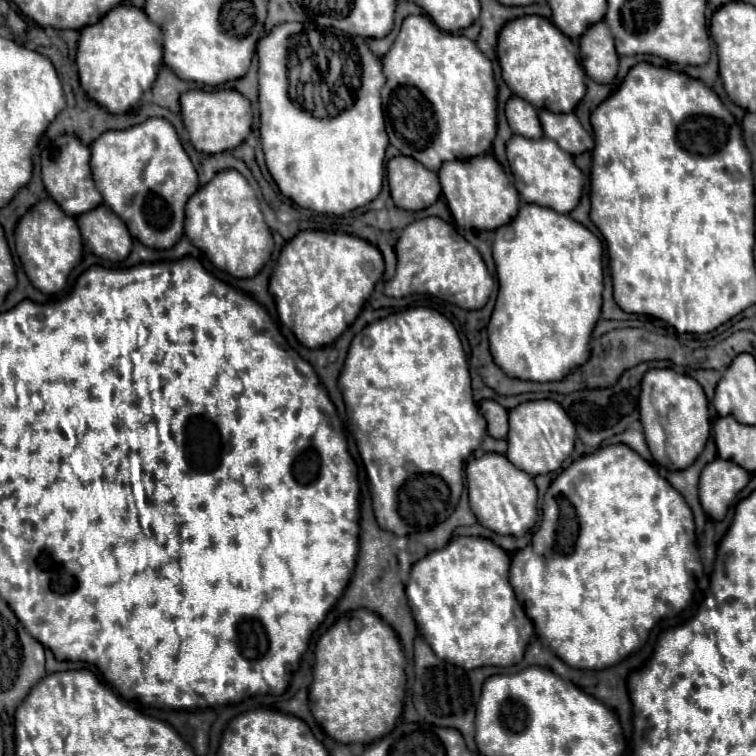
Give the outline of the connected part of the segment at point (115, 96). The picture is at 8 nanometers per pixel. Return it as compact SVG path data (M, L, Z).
M119 4L95 26L81 30L77 46L77 72L81 88L107 112L123 114L137 106L143 92L147 92L161 68L163 60L163 34L141 8Z

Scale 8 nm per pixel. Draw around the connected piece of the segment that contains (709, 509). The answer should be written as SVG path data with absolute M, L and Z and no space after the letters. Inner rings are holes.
M715 458L699 478L699 500L705 514L713 520L723 520L735 496L747 486L751 474L735 462Z

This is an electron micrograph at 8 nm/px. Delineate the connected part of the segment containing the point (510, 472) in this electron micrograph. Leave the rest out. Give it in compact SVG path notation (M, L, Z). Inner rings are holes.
M483 454L465 466L469 504L485 528L503 536L523 536L537 522L537 488L529 474L515 468L503 454Z

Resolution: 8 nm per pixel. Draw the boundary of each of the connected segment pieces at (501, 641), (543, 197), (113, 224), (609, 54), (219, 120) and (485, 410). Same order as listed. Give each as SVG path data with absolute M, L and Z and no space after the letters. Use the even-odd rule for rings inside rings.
M457 536L445 548L433 550L411 568L407 600L421 636L439 658L465 670L481 666L513 666L521 662L527 642L534 636L534 626L519 605L509 584L509 556L487 538Z
M515 134L507 142L507 158L517 182L517 190L525 202L535 202L561 214L569 214L577 206L583 192L583 174L575 166L573 156L561 150L555 142L547 138L529 140Z
M105 204L77 218L83 242L95 252L95 256L121 262L129 256L133 238L123 220Z
M599 22L591 26L581 38L581 62L589 78L599 84L611 84L617 76L619 56L615 52L615 42L605 26Z
M189 90L181 96L181 114L187 130L191 132L193 146L205 154L237 148L241 142L245 142L253 124L251 102L237 90Z
M483 400L479 404L481 414L487 420L487 432L493 438L505 438L507 436L507 410L497 404L495 400Z

